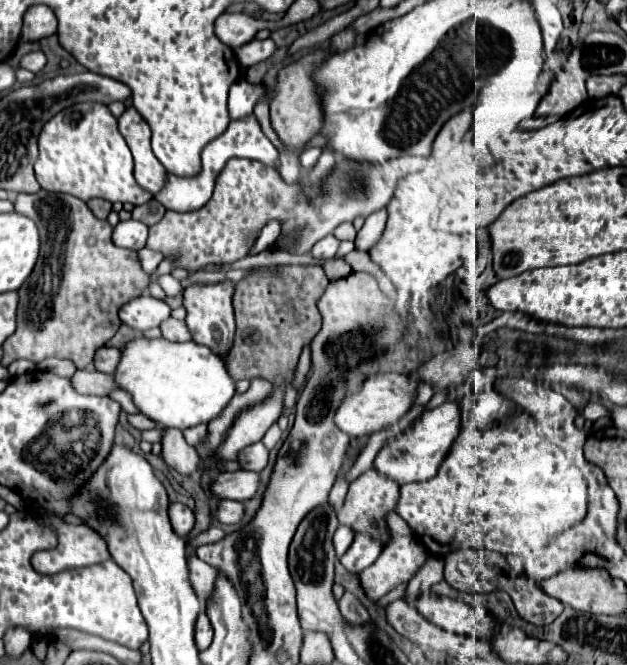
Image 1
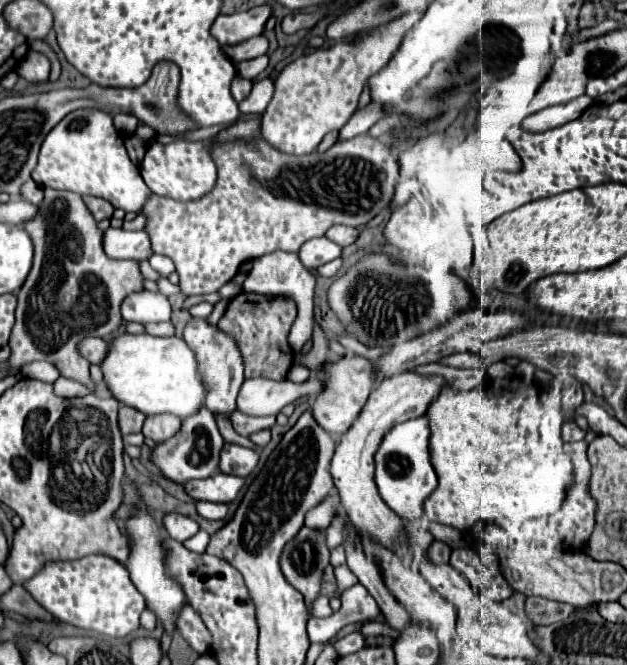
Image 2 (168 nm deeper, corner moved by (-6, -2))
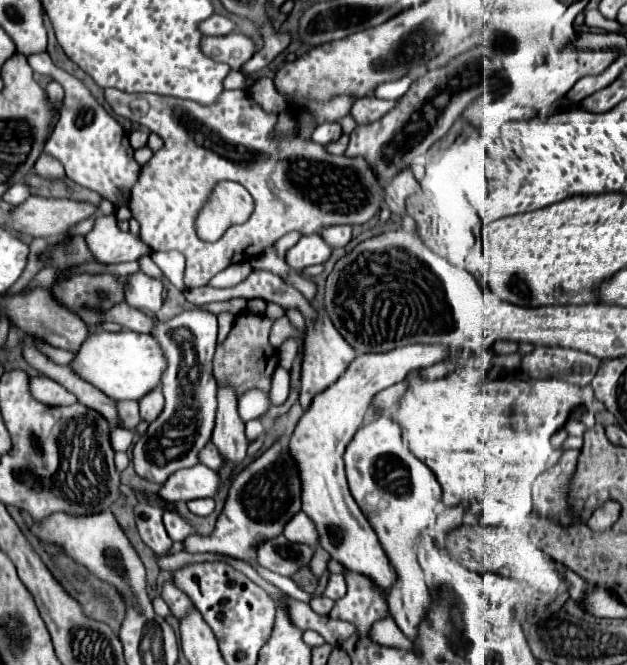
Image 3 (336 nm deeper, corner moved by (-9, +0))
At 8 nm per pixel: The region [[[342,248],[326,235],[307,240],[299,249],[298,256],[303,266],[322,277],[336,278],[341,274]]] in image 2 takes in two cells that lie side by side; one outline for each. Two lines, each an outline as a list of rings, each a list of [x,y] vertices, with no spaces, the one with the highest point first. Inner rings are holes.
[[[326,235],[307,240],[299,249],[298,256],[303,266],[315,272],[321,265],[341,257],[342,248],[335,241],[326,238]]]
[[[336,258],[328,264],[321,265],[315,271],[315,274],[322,277],[332,277],[336,278],[337,275],[341,274],[340,269],[342,268],[342,258]]]

